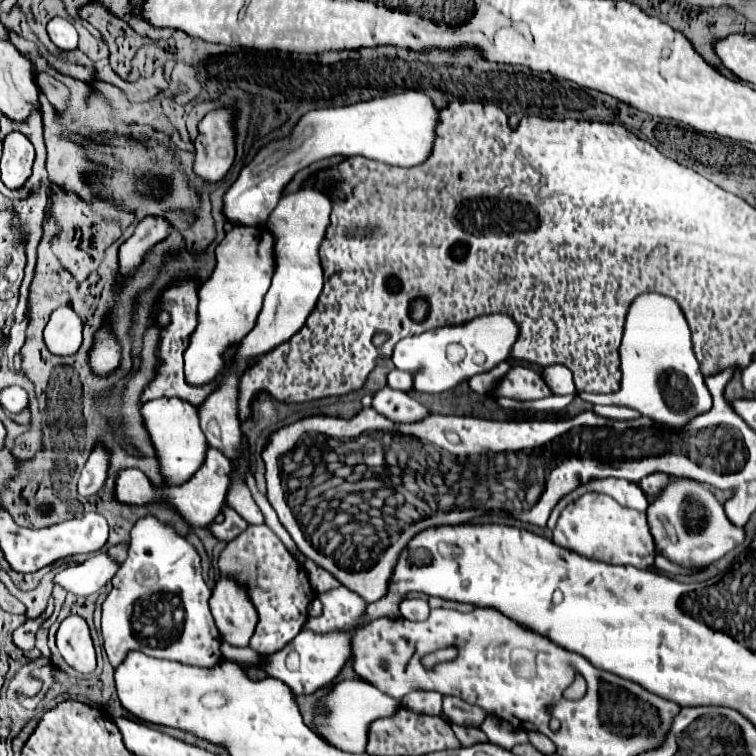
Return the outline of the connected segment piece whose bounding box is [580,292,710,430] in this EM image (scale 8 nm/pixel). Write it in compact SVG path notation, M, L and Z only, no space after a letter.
M662 294L638 296L624 324L624 336L620 346L622 360L622 386L614 394L584 394L580 398L590 404L614 404L638 410L642 416L666 428L682 428L698 414L710 410L710 392L706 390L700 364L694 356L690 342L690 328L680 306Z

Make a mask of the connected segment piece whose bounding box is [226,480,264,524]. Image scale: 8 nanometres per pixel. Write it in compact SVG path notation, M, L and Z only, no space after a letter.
M234 480L230 486L230 492L226 496L226 502L248 522L248 524L264 524L264 516L254 502L248 486L242 480Z

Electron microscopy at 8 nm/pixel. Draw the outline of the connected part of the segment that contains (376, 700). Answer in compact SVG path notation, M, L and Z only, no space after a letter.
M344 680L336 684L330 694L324 698L324 706L328 708L328 714L318 714L316 724L322 736L336 748L344 752L366 752L366 738L370 732L370 722L378 718L390 718L394 710L398 710L400 702L390 698L388 694L382 694L382 690L376 690L376 686L360 680Z

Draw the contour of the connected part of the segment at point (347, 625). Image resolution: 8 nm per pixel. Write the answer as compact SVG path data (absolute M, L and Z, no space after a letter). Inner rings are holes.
M344 586L328 590L326 594L320 594L318 598L324 606L324 612L318 618L308 618L308 622L304 626L318 634L354 628L354 624L358 622L358 618L362 616L362 612L366 608L366 602Z

